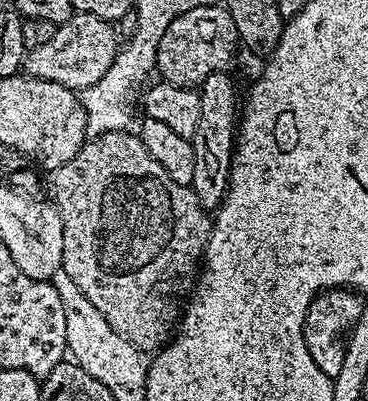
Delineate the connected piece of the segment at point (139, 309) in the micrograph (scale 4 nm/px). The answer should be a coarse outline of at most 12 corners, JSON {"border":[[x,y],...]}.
{"border":[[136,133],[51,171],[63,260],[111,328],[157,352],[210,211]]}

